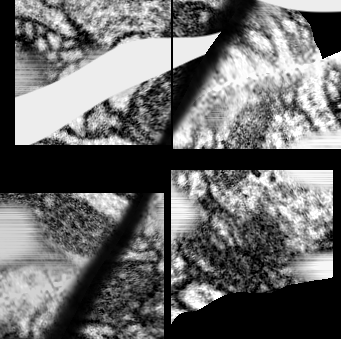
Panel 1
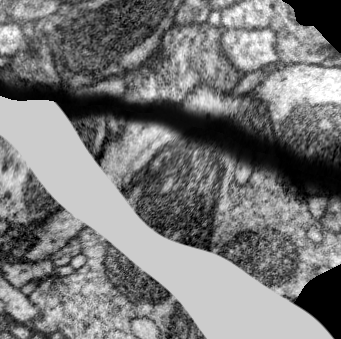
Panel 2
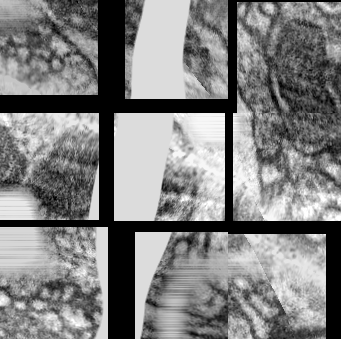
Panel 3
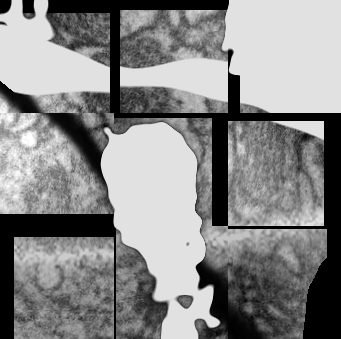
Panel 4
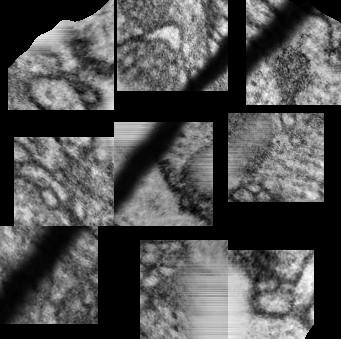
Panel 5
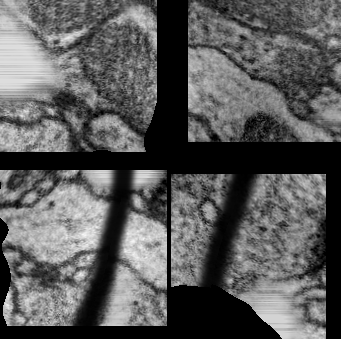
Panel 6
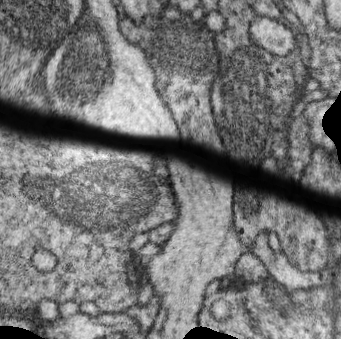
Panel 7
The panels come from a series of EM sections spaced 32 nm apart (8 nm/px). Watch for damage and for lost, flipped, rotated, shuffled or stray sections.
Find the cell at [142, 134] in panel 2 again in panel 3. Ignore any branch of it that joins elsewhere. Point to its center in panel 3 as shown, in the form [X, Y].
[199, 69]

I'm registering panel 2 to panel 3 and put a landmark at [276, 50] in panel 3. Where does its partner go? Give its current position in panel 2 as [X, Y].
[165, 15]

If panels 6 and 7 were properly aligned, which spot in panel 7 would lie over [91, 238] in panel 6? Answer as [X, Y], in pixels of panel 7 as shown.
[189, 229]

